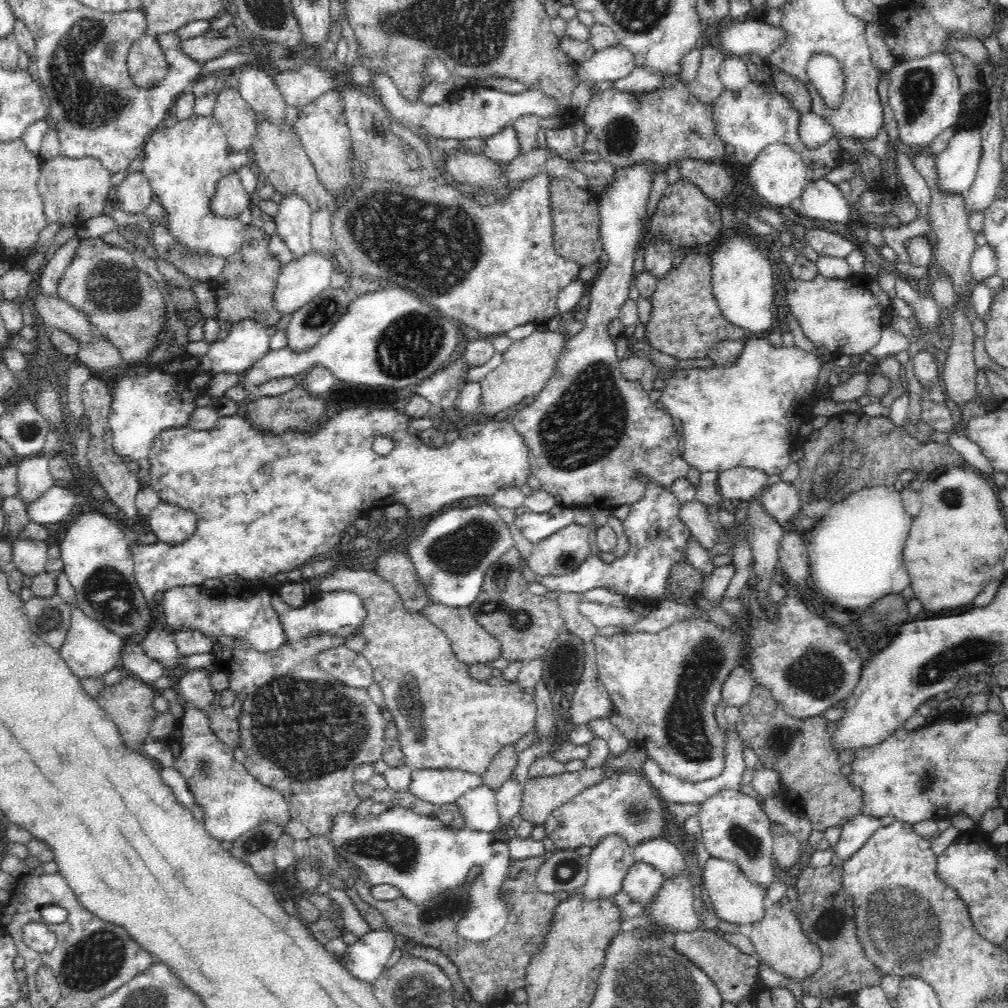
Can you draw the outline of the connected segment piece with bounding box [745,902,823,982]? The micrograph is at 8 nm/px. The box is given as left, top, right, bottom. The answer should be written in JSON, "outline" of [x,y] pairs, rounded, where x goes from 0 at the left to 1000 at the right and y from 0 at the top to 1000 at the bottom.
{"outline":[[[773,895],[766,897],[761,901],[758,911],[749,918],[743,919],[739,924],[755,954],[760,955],[779,970],[784,970],[789,974],[797,973],[798,970],[808,966],[814,957],[816,947],[813,938],[802,933],[797,917],[785,905],[782,898],[774,898]]]}

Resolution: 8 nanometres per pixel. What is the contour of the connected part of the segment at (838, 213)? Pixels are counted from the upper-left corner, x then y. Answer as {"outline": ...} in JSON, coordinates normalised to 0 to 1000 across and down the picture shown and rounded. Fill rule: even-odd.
{"outline":[[[817,176],[804,177],[794,195],[795,214],[831,222],[840,222],[843,218],[843,205],[838,193],[829,183],[819,180]]]}

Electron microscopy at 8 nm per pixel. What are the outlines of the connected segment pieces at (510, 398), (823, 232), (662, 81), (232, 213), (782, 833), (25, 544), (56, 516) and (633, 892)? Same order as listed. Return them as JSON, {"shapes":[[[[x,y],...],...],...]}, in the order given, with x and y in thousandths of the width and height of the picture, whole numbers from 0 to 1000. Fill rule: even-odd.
{"shapes":[[[[530,327],[524,335],[510,340],[501,347],[496,363],[486,368],[475,380],[478,383],[478,399],[474,410],[491,415],[504,405],[520,397],[522,393],[532,393],[544,377],[549,373],[555,357],[556,349],[560,347],[563,334],[556,327],[538,329]]],[[[815,226],[802,227],[799,238],[813,254],[838,256],[848,246],[847,241],[839,237],[838,234]]],[[[636,65],[629,66],[629,69],[616,77],[608,80],[608,88],[613,91],[622,91],[623,93],[635,94],[637,92],[645,93],[651,87],[665,87],[673,81],[673,73],[663,71],[649,71],[646,67],[637,67]],[[654,73],[654,76],[651,74]]],[[[236,172],[227,173],[216,181],[208,205],[222,216],[235,216],[238,210],[250,205],[249,193],[242,188]]],[[[766,816],[764,823],[767,829],[768,857],[772,857],[779,866],[795,850],[795,834],[776,817]]],[[[37,535],[12,536],[12,556],[26,571],[35,572],[46,566],[48,539]]],[[[52,482],[34,500],[26,502],[29,516],[38,520],[55,522],[67,510],[75,500],[75,490],[64,482]]],[[[631,854],[619,869],[616,883],[628,891],[627,897],[632,897],[643,904],[649,897],[659,875],[658,867],[649,859]]]]}

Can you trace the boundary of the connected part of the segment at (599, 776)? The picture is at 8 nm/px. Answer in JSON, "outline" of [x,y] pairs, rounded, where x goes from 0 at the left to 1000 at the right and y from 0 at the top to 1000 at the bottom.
{"outline":[[[601,760],[571,766],[561,765],[551,770],[525,772],[519,781],[519,798],[515,808],[530,820],[539,818],[543,811],[556,800],[585,780],[602,772]]]}

